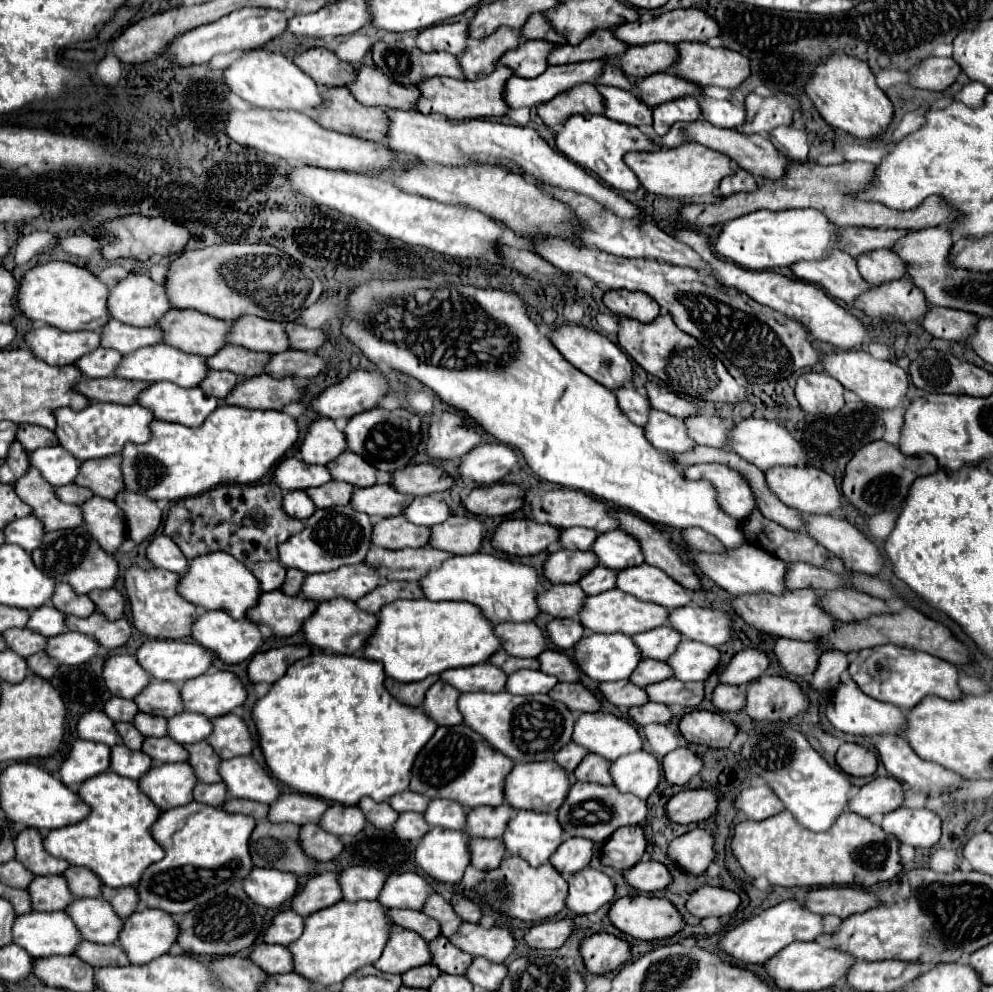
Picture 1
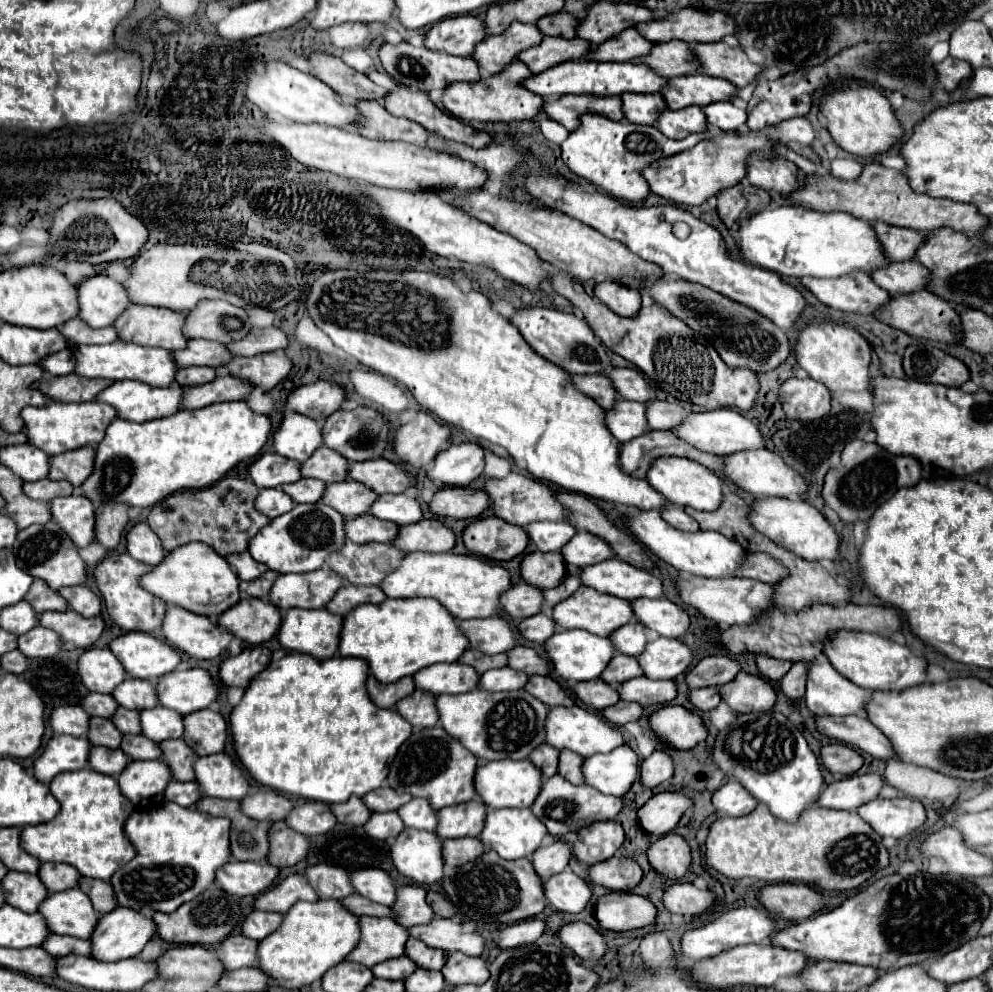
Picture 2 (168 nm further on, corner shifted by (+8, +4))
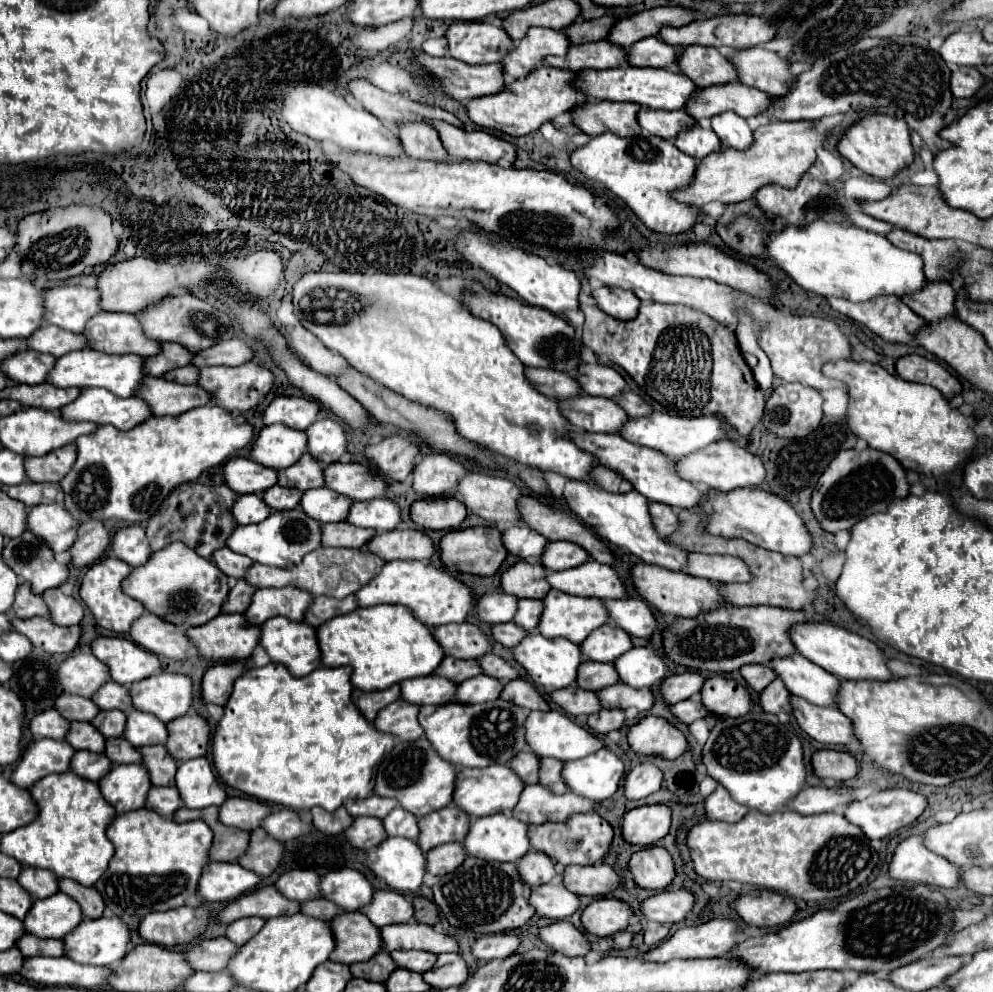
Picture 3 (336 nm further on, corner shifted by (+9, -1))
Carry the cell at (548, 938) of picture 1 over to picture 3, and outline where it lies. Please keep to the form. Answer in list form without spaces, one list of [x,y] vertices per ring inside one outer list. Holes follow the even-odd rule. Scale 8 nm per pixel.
[[[486,934],[480,936],[474,944],[472,944],[472,954],[478,960],[496,960],[496,958],[506,958],[510,954],[514,954],[520,946],[520,936],[516,934]]]

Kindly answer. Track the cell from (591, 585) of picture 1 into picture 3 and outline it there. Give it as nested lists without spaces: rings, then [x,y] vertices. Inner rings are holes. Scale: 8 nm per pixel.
[[[524,598],[524,600],[520,600],[520,606],[518,606],[514,622],[532,632],[536,628],[536,624],[540,622],[542,612],[544,612],[544,602],[542,600],[528,600],[528,598]]]

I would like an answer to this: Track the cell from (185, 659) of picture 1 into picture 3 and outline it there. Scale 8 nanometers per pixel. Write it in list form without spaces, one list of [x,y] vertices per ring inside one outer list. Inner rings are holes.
[[[122,636],[96,638],[92,642],[92,654],[108,664],[112,680],[122,686],[130,686],[162,670],[162,662],[156,654]]]

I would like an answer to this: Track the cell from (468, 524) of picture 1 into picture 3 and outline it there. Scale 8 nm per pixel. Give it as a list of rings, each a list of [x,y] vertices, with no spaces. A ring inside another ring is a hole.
[[[390,530],[388,534],[378,534],[372,538],[368,548],[390,560],[430,560],[436,552],[432,538],[422,530]]]

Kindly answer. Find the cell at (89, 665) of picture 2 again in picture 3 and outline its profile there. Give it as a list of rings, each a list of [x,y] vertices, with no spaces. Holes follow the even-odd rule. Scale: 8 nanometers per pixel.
[[[78,652],[58,666],[58,678],[66,692],[90,698],[110,680],[110,670],[92,652]]]

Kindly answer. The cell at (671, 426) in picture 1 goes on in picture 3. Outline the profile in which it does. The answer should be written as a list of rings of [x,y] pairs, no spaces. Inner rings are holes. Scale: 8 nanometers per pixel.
[[[584,394],[582,398],[570,398],[560,402],[562,414],[566,420],[584,432],[604,432],[604,434],[620,434],[620,430],[628,422],[626,410],[610,398],[596,398]]]

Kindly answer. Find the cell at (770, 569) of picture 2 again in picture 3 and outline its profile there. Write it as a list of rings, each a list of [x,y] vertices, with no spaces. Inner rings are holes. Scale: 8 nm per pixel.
[[[692,554],[692,562],[688,562],[690,574],[708,578],[712,582],[728,584],[728,582],[750,582],[752,572],[740,558],[734,556],[708,556],[708,554]]]

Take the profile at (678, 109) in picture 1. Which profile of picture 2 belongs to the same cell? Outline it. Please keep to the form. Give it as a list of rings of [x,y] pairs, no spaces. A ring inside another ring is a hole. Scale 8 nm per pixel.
[[[685,107],[679,111],[663,111],[657,125],[663,135],[669,139],[685,139],[693,133],[707,133],[705,113],[699,107]]]

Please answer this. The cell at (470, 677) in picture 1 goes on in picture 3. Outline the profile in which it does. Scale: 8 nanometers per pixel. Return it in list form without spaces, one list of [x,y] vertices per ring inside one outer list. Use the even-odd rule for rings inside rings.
[[[428,674],[428,676],[404,680],[400,686],[402,686],[402,700],[424,706],[424,704],[448,704],[448,702],[454,702],[458,684],[444,678],[444,676]]]

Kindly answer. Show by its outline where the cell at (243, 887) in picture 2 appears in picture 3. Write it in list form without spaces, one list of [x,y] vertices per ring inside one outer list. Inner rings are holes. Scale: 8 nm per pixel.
[[[210,862],[200,878],[198,894],[208,902],[232,902],[260,884],[260,876],[240,864]]]

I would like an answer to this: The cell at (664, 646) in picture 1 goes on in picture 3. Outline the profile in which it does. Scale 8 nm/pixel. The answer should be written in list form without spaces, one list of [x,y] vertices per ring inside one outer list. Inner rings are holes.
[[[608,622],[600,630],[594,630],[588,636],[588,640],[584,640],[580,644],[580,648],[584,650],[584,656],[588,660],[614,662],[616,658],[620,658],[624,652],[628,652],[632,648],[632,638],[628,636],[628,632],[624,632],[616,624]]]

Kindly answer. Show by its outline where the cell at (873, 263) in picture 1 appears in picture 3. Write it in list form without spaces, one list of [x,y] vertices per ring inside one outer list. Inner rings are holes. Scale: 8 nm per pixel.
[[[926,280],[920,290],[904,294],[900,300],[928,322],[954,314],[954,296],[956,292],[952,284],[948,284],[946,280],[936,280],[936,282]]]

